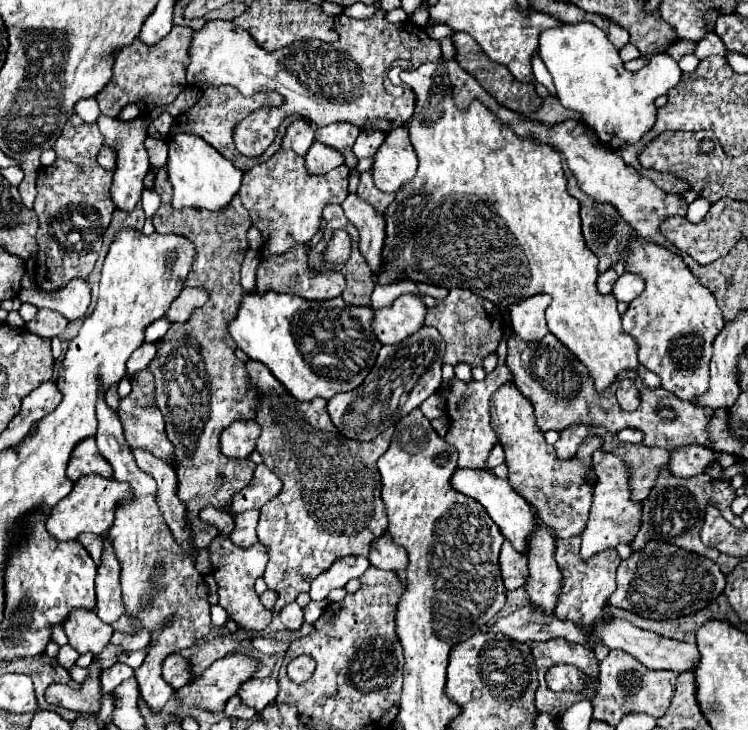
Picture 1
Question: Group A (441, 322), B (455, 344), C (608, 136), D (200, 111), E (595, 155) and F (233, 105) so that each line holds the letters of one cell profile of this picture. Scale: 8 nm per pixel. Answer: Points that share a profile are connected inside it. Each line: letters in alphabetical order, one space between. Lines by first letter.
A B
C
D F
E

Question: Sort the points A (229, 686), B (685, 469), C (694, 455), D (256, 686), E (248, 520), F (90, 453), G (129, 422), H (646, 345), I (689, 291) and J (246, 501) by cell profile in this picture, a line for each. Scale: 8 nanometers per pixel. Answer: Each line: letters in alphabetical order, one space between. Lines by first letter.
A
B C
D
E
F
G
H I
J

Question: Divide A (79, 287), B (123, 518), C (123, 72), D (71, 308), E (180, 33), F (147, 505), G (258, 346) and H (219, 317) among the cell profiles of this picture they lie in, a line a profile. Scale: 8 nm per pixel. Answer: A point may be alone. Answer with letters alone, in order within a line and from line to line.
A D
B F
C E
G
H

